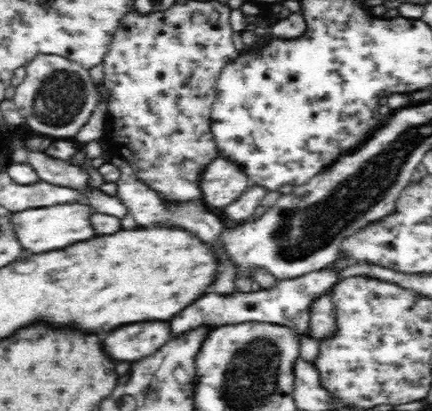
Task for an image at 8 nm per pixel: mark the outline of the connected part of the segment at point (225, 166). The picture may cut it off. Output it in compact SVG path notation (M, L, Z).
M218 156L202 171L199 190L208 209L223 209L237 201L247 189L246 175L229 160Z

